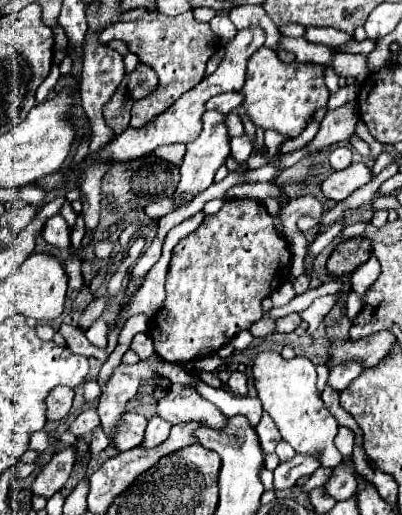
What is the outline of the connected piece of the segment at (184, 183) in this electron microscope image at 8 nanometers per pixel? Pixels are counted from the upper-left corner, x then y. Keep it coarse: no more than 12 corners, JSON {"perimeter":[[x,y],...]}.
{"perimeter":[[206,111],[186,145],[174,207],[210,187],[230,155],[224,115]]}

